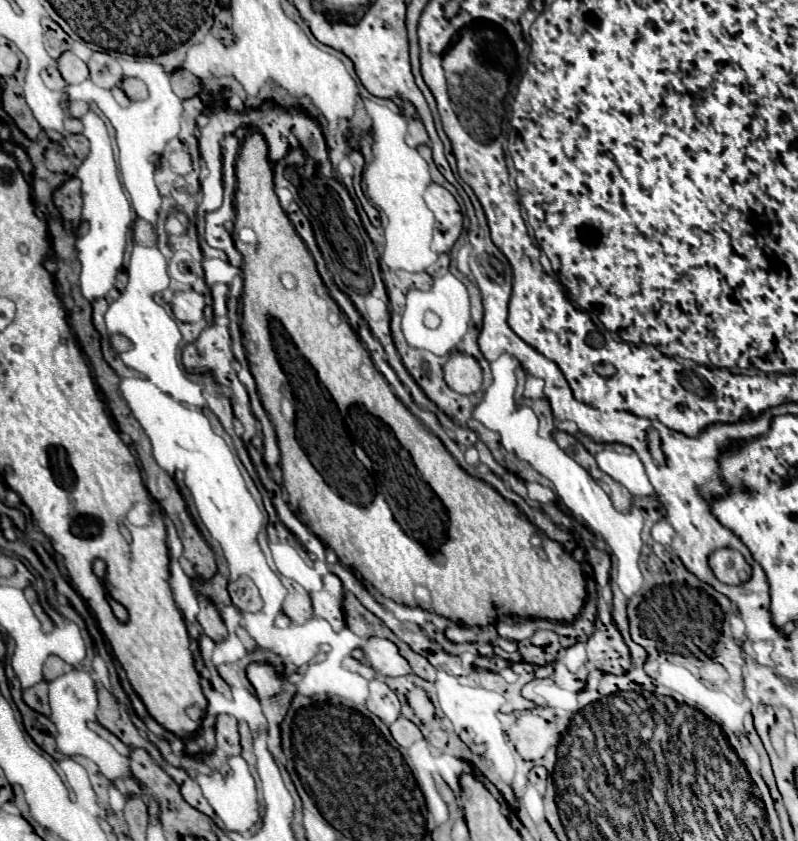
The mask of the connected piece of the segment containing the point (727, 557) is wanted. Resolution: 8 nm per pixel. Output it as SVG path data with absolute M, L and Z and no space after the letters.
M718 549L710 555L710 567L714 575L728 585L746 583L752 577L752 567L736 549Z

